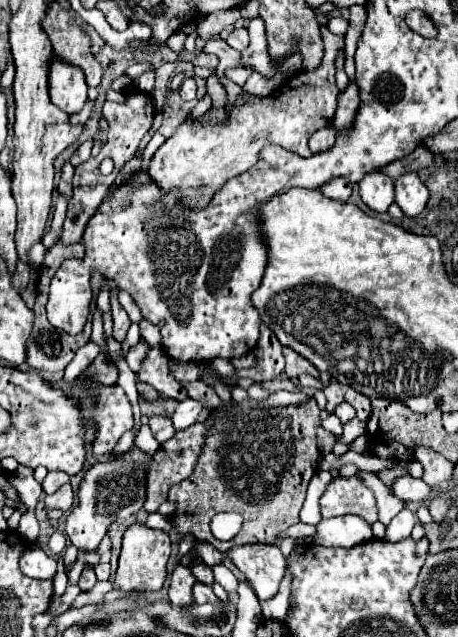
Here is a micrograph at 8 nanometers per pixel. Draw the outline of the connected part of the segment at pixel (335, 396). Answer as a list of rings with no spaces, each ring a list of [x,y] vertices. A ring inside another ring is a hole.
[[[332,379],[330,385],[324,389],[324,393],[326,393],[326,399],[328,399],[326,411],[334,413],[334,409],[344,401],[344,389],[342,389],[342,385],[336,379]]]

